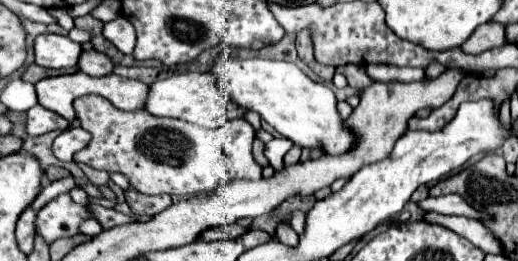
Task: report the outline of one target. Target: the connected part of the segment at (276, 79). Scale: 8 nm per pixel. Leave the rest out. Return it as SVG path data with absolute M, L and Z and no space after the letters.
M219 53L211 73L217 77L217 87L235 105L255 111L277 133L291 139L299 147L321 147L327 153L345 153L355 147L357 139L343 125L337 113L335 95L323 83L309 79L297 65L275 59L235 59L229 53Z

